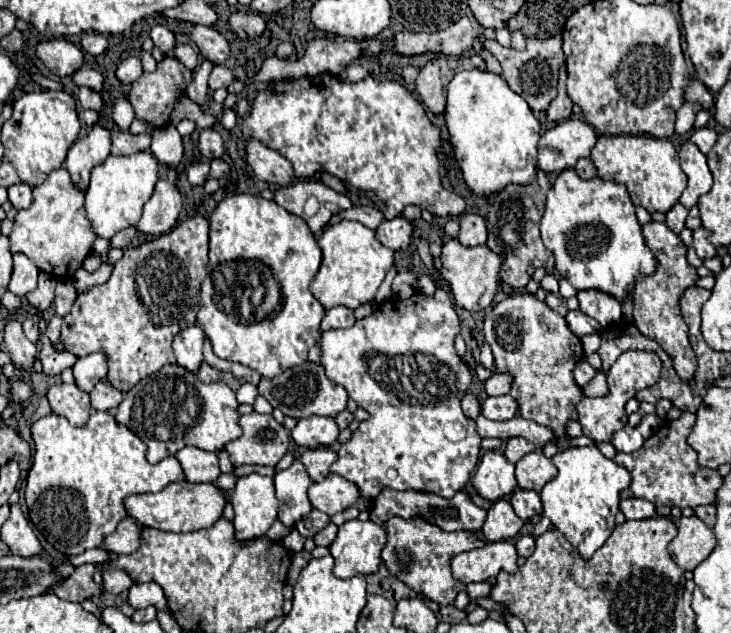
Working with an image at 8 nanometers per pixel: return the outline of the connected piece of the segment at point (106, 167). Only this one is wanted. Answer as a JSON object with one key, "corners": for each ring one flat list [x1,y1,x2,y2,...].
{"corners":[[135,152,131,156,111,154,91,172,91,184,85,192,85,212,91,228,99,238,111,238,119,230,135,226,141,218,145,202,151,198,157,182,157,160,151,152]]}

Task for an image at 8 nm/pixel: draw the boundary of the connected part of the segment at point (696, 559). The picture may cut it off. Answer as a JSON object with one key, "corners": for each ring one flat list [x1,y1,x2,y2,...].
{"corners":[[697,516,681,518,677,536,669,544,669,554,683,570,699,566,715,548,715,534]]}

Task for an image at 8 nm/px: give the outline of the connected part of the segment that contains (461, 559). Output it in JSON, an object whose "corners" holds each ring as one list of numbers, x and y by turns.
{"corners":[[487,542,483,548,461,552,451,558,453,576,463,582,485,582,501,570,513,574,517,570,517,550,513,542]]}

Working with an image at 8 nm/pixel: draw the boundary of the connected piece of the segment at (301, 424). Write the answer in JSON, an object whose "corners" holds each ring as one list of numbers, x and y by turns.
{"corners":[[309,416,297,422,295,430,291,430,291,438,295,438,295,444,305,448,319,448,319,446,331,446,339,436,339,428,333,418,323,416]]}

